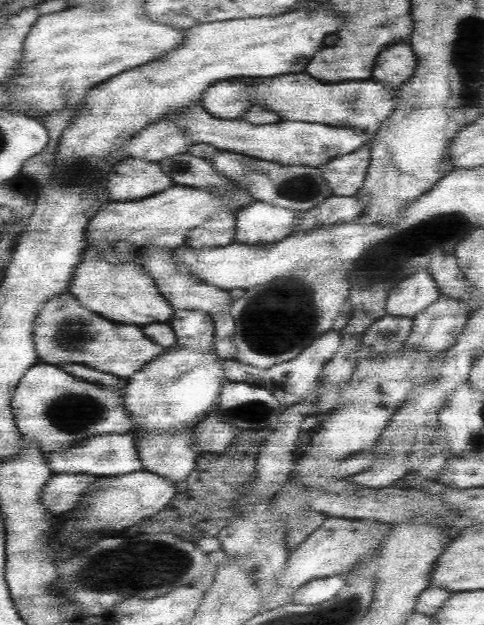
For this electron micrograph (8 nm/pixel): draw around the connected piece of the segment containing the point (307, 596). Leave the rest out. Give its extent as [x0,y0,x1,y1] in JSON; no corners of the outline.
[294,575,346,605]

